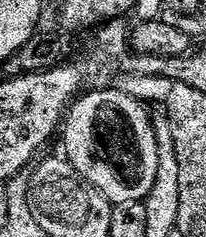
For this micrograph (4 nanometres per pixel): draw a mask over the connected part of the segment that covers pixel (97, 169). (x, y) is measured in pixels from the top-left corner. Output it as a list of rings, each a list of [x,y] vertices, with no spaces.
[[[104,88],[89,89],[72,103],[62,123],[65,150],[63,153],[69,164],[87,182],[94,184],[94,188],[98,188],[98,192],[102,192],[102,196],[106,196],[113,206],[127,202],[142,202],[150,188],[154,188],[154,180],[158,180],[158,140],[154,136],[152,119],[149,111],[137,98],[126,96],[119,88],[100,89]]]

